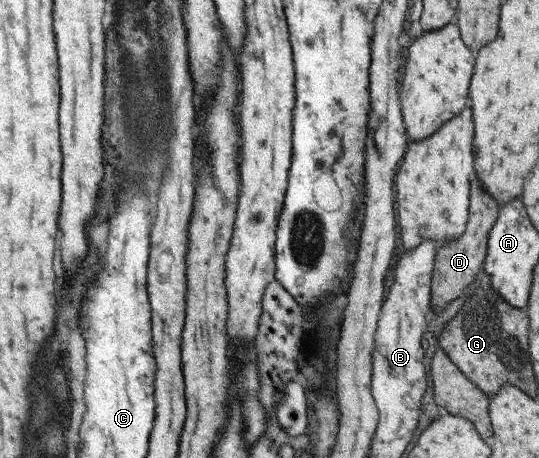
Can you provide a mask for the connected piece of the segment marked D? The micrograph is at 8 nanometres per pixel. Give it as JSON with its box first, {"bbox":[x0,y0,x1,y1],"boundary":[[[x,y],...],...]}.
{"bbox":[430,181,497,312],"boundary":[[[471,181],[469,189],[469,209],[465,229],[454,242],[437,245],[430,281],[430,311],[441,312],[457,297],[467,285],[471,285],[482,269],[482,261],[486,254],[488,231],[497,217],[495,201],[483,193],[477,181]]]}

